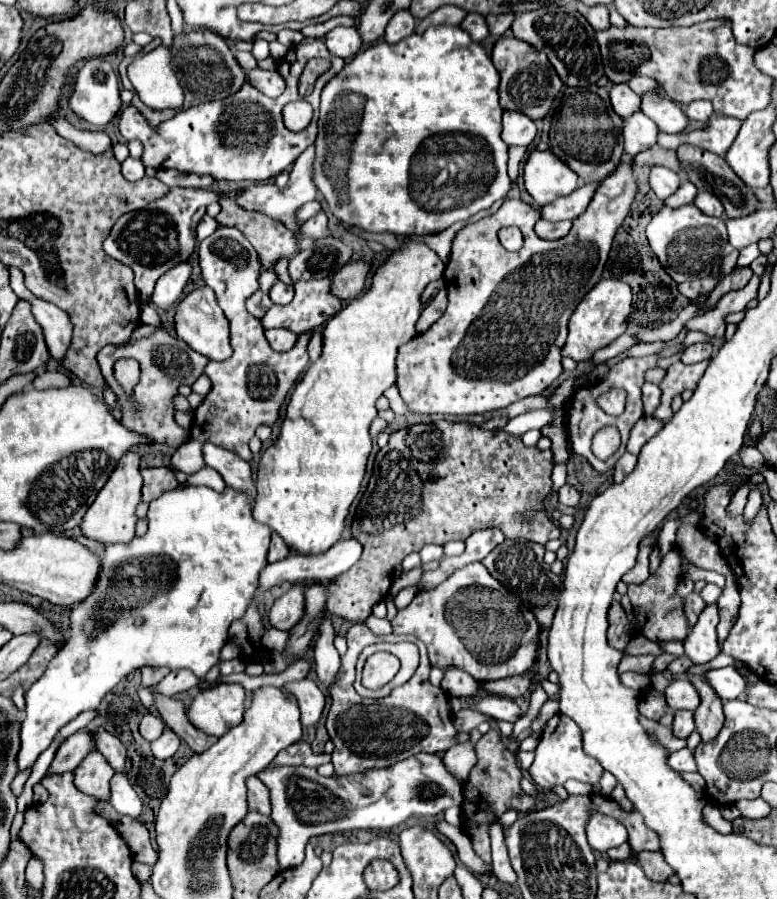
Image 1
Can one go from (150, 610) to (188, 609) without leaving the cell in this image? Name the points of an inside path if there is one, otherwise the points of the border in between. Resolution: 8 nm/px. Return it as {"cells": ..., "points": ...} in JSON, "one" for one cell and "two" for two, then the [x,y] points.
{"cells":"one","points":[[170,616]]}

